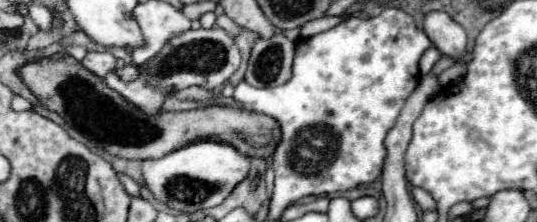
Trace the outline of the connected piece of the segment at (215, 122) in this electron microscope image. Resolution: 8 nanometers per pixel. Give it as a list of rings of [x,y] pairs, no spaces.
[[[55,54],[51,58],[27,62],[17,70],[17,74],[45,108],[61,114],[69,124],[73,124],[73,128],[83,130],[83,134],[99,148],[131,160],[161,158],[201,138],[229,142],[231,146],[237,146],[237,150],[241,150],[243,154],[255,158],[269,158],[273,154],[273,146],[277,146],[277,138],[281,136],[279,126],[277,122],[273,122],[273,118],[229,106],[209,106],[203,110],[187,112],[163,112],[149,118],[147,114],[141,114],[141,110],[137,110],[133,104],[125,102],[125,98],[111,90],[103,78],[89,72],[69,54]]]

